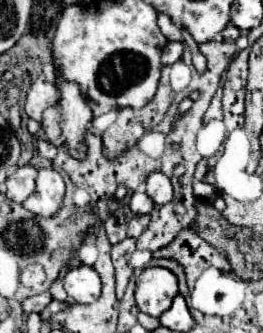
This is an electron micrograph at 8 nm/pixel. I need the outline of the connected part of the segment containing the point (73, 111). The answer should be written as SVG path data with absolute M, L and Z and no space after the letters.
M61 83L61 139L69 149L71 157L77 161L85 159L85 129L93 119L87 101L81 97L81 91L75 83Z

